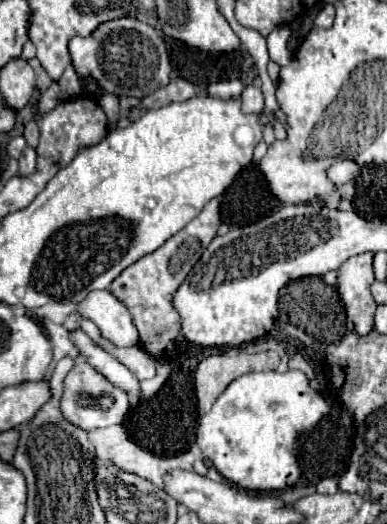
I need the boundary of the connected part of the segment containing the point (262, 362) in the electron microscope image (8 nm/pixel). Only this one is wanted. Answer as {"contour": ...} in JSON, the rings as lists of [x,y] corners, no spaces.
{"contour":[[[256,352],[256,354],[216,354],[204,358],[194,374],[194,386],[198,396],[198,410],[206,414],[218,396],[228,388],[230,382],[248,372],[276,370],[280,358],[274,352]]]}

